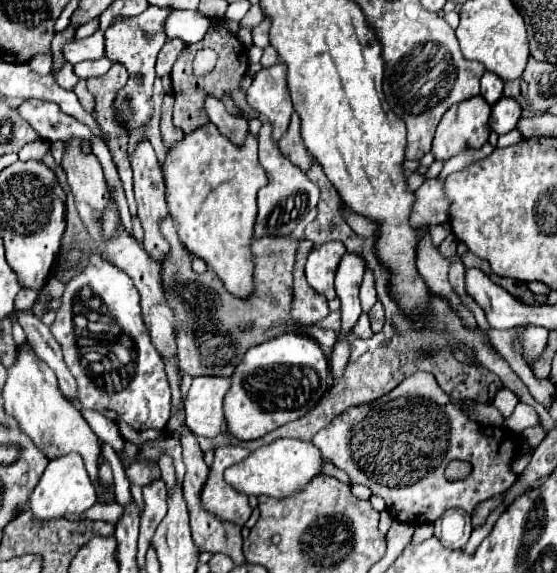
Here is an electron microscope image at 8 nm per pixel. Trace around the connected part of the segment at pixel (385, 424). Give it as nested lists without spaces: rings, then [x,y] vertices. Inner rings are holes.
[[[416,372],[408,376],[390,394],[380,398],[380,402],[348,408],[344,414],[334,418],[334,422],[322,428],[312,442],[322,452],[322,458],[344,470],[352,482],[364,484],[372,490],[372,494],[382,496],[386,500],[388,512],[398,522],[414,526],[420,526],[422,522],[432,524],[448,508],[462,508],[466,512],[472,512],[480,502],[508,490],[508,486],[512,486],[512,482],[516,480],[512,462],[520,444],[518,436],[506,426],[482,426],[462,414],[462,410],[450,402],[448,394],[438,386],[436,378],[430,372]],[[428,460],[434,460],[434,466],[430,466]],[[450,460],[468,460],[472,464],[470,476],[456,482],[446,480],[444,468]]]

